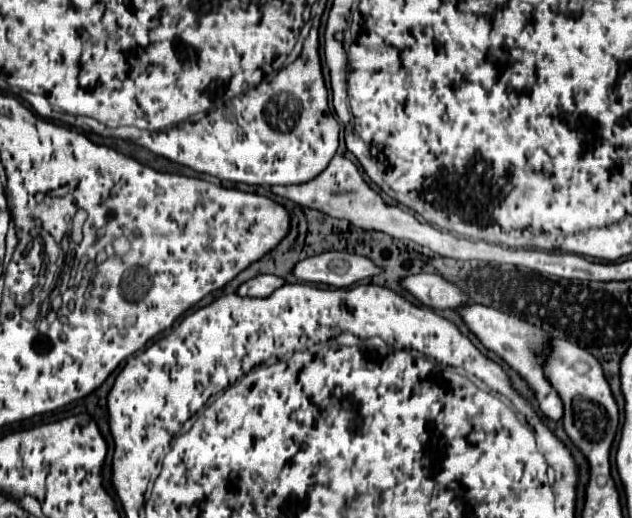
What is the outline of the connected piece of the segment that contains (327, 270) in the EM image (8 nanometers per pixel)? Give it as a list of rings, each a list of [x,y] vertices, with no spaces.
[[[323,252],[301,260],[293,274],[299,280],[347,288],[359,280],[379,276],[383,270],[373,260],[349,252]]]

